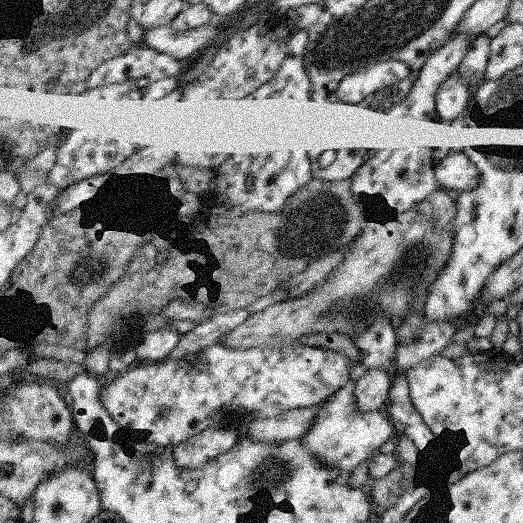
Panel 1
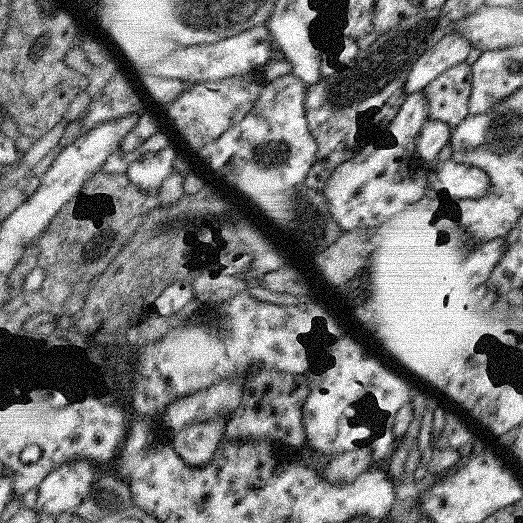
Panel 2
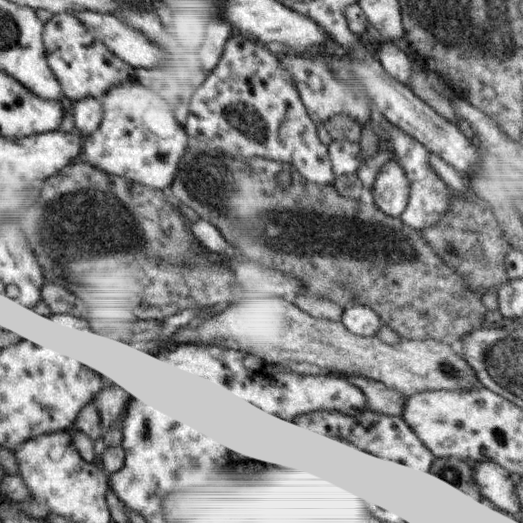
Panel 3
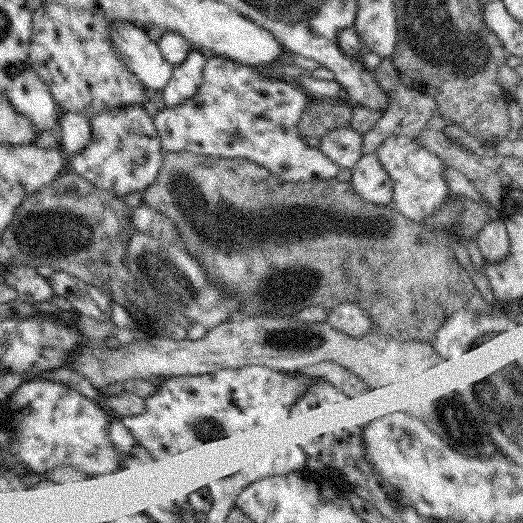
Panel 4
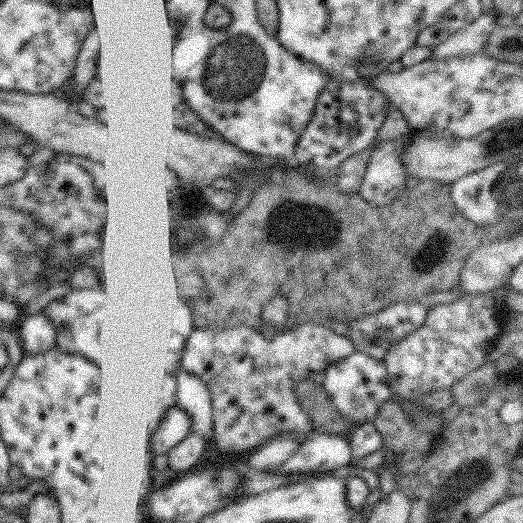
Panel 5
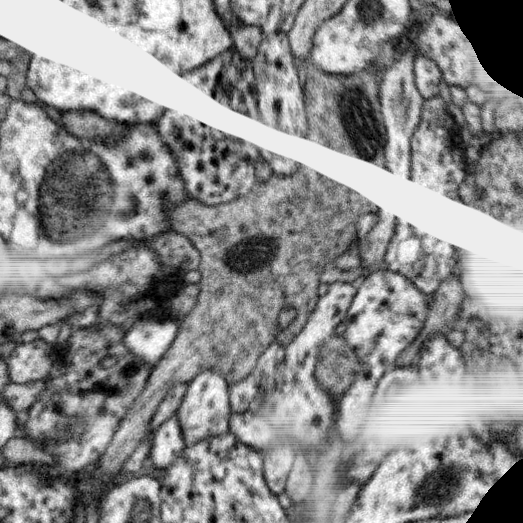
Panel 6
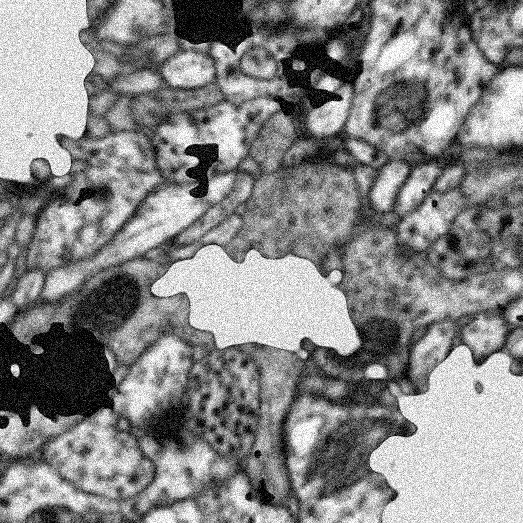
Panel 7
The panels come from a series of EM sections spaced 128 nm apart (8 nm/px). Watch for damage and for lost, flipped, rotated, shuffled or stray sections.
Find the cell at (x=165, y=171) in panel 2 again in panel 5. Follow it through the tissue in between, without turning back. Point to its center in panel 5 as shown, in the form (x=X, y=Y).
(x=368, y=337)

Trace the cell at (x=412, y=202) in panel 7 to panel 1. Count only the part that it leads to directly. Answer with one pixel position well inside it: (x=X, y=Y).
(x=453, y=100)

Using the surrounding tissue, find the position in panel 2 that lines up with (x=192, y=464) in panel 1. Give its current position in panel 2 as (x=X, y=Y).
(x=200, y=441)

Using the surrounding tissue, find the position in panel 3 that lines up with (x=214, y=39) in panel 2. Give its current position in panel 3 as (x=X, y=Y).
(x=299, y=5)

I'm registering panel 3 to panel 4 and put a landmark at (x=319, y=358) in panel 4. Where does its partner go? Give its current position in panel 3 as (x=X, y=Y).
(x=333, y=360)

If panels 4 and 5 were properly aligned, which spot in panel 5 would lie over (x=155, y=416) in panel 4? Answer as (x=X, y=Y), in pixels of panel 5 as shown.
(x=192, y=77)

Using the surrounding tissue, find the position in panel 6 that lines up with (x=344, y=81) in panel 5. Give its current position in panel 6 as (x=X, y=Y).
(x=200, y=51)

